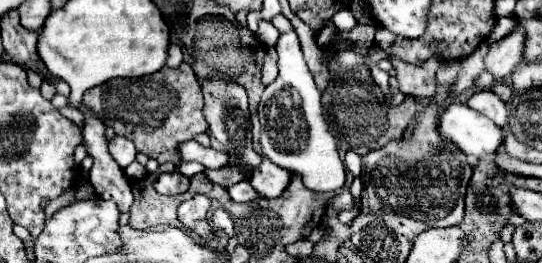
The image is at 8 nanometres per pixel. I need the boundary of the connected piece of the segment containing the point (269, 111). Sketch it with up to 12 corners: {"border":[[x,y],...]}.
{"border":[[294,30],[264,88],[260,148],[316,192],[346,174]]}

